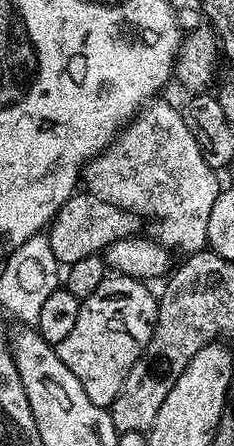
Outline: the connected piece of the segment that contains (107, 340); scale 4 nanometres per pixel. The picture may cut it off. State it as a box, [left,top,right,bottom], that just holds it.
[57,275,159,408]

